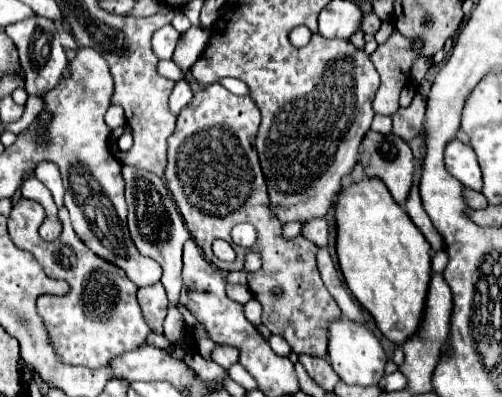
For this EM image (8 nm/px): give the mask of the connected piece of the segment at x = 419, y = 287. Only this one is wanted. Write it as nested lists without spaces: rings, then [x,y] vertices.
[[[363,179],[343,187],[337,201],[337,257],[345,283],[355,299],[371,313],[377,329],[393,343],[403,345],[421,325],[425,299],[431,279],[431,245],[423,233],[413,225],[401,205],[391,199],[391,193],[379,179]]]

